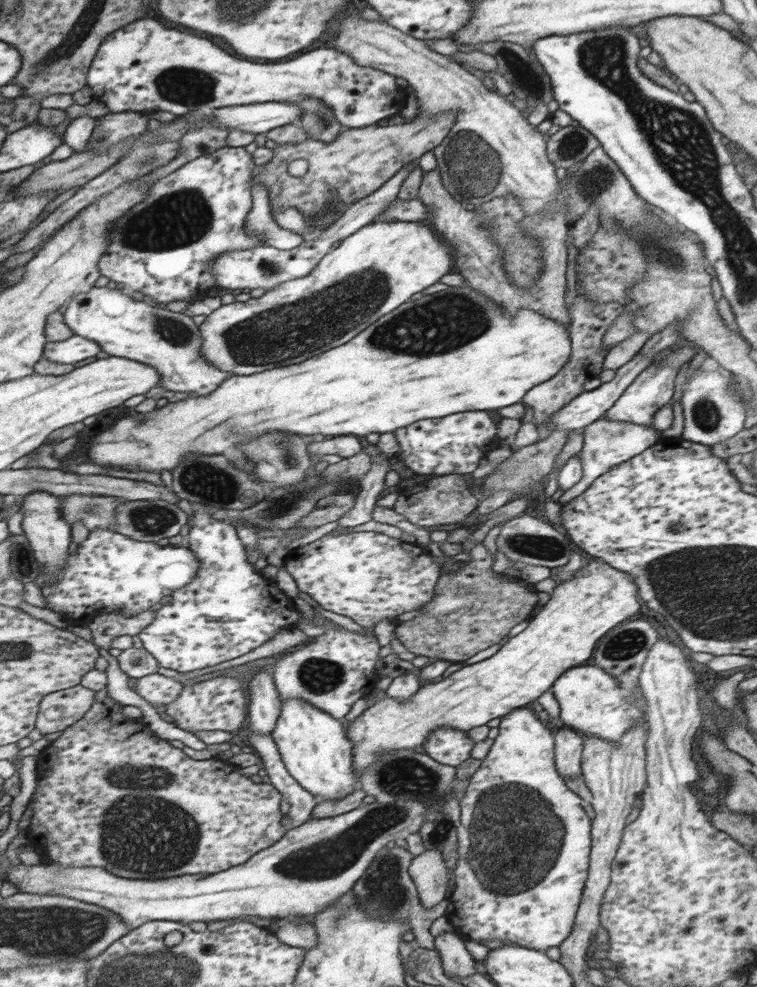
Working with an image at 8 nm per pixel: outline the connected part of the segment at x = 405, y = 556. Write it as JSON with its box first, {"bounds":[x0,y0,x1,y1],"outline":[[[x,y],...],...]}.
{"bounds":[285,532,442,629],"outline":[[[380,532],[327,534],[302,548],[288,551],[285,568],[300,592],[311,596],[324,610],[352,618],[372,629],[375,624],[419,610],[432,600],[442,572],[426,548],[389,538]]]}

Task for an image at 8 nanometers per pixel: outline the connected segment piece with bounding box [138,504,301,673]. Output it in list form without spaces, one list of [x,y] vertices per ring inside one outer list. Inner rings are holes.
[[[194,504],[194,514],[188,516],[192,526],[188,535],[189,550],[200,560],[200,572],[194,581],[172,593],[172,599],[154,611],[154,619],[139,634],[143,647],[159,662],[159,666],[177,670],[178,673],[192,672],[204,666],[222,664],[226,660],[244,656],[258,646],[266,644],[278,634],[278,630],[296,626],[301,613],[295,608],[293,599],[286,595],[276,582],[264,578],[252,563],[248,562],[246,546],[232,524],[211,517],[212,508]]]

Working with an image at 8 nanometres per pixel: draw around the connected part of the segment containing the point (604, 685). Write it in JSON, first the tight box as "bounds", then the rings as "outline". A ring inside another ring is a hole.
{"bounds":[550,666,647,742],"outline":[[[576,666],[561,674],[550,691],[559,702],[559,717],[565,727],[582,736],[596,736],[607,742],[620,742],[624,738],[624,732],[628,732],[630,728],[636,728],[638,724],[647,726],[646,701],[642,697],[642,690],[634,690],[636,704],[632,708],[628,706],[624,689],[618,682],[599,666]]]}

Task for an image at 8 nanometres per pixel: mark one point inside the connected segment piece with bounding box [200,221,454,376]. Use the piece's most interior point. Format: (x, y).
(384, 264)

